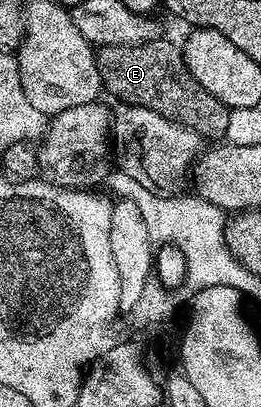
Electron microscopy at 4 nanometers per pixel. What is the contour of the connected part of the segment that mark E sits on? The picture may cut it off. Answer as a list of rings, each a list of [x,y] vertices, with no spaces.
[[[156,39],[137,45],[101,45],[94,50],[97,81],[116,98],[116,102],[137,107],[149,107],[165,119],[193,131],[201,139],[226,138],[231,109],[212,93],[205,91],[187,69],[178,44]]]

